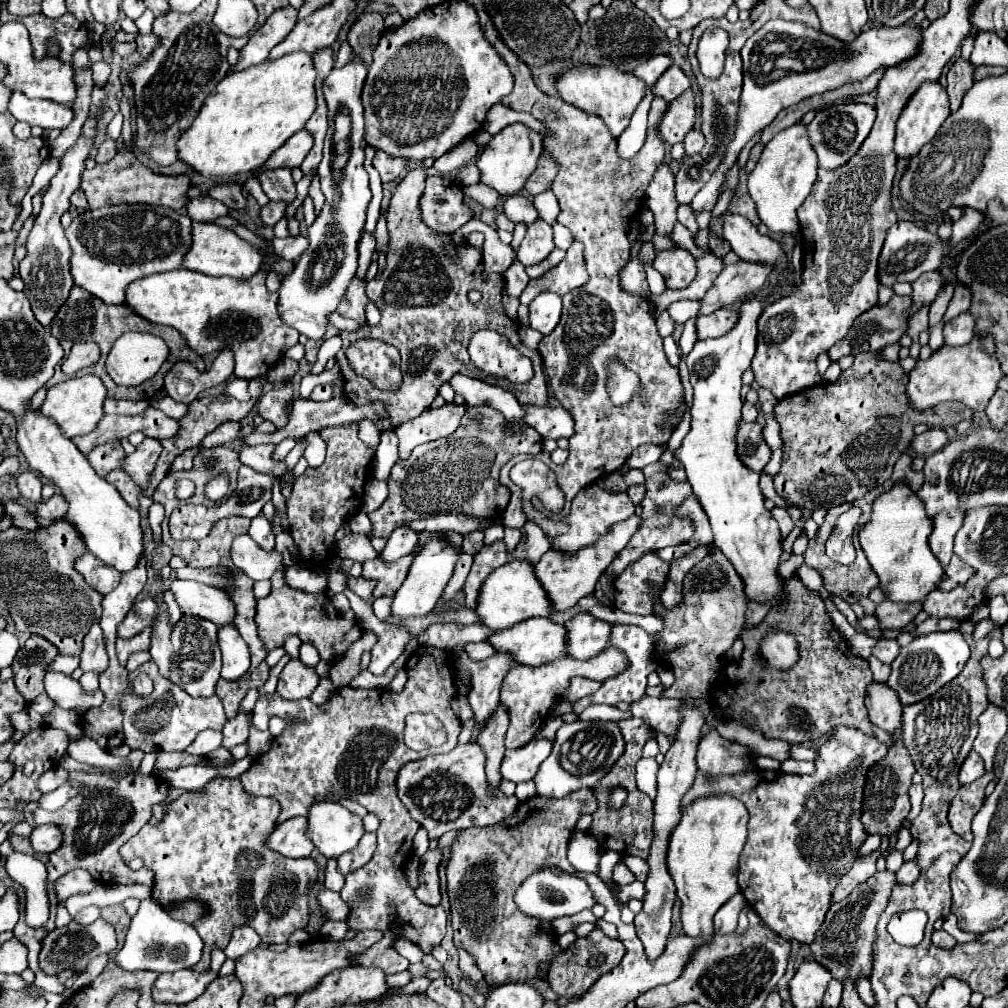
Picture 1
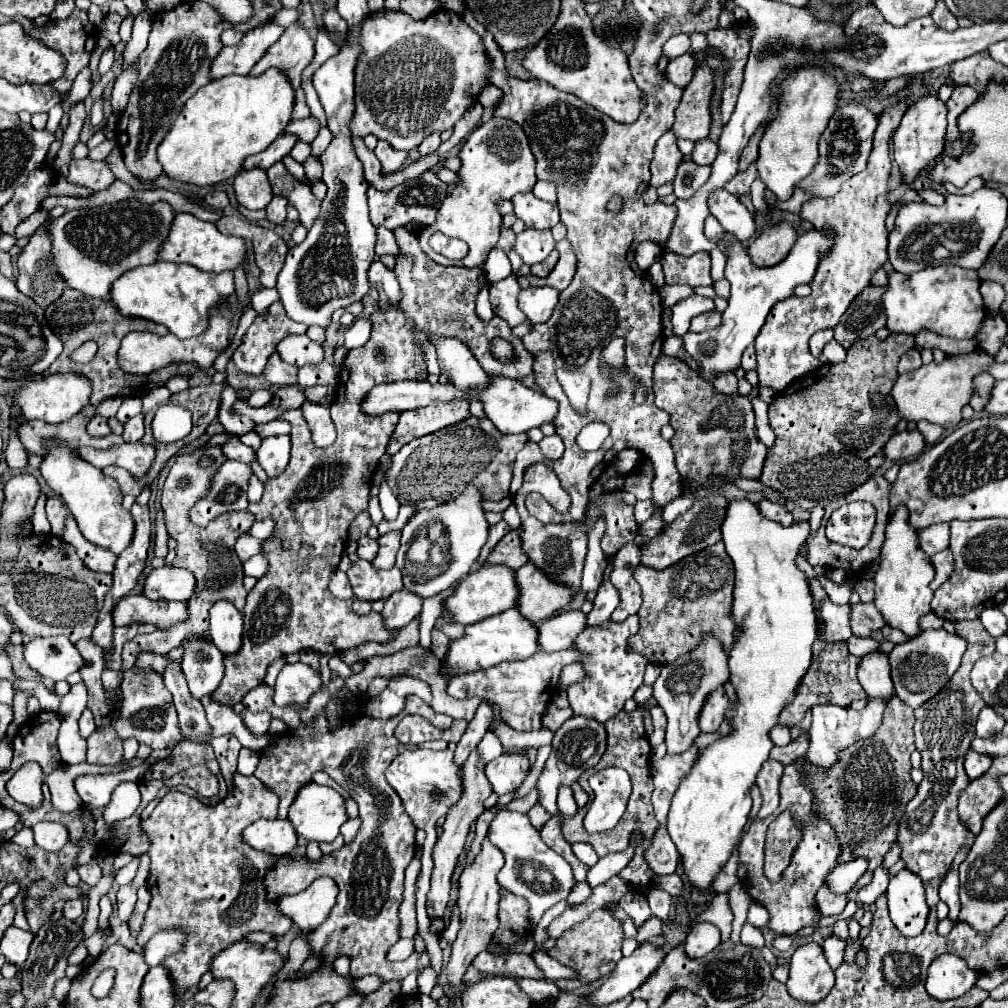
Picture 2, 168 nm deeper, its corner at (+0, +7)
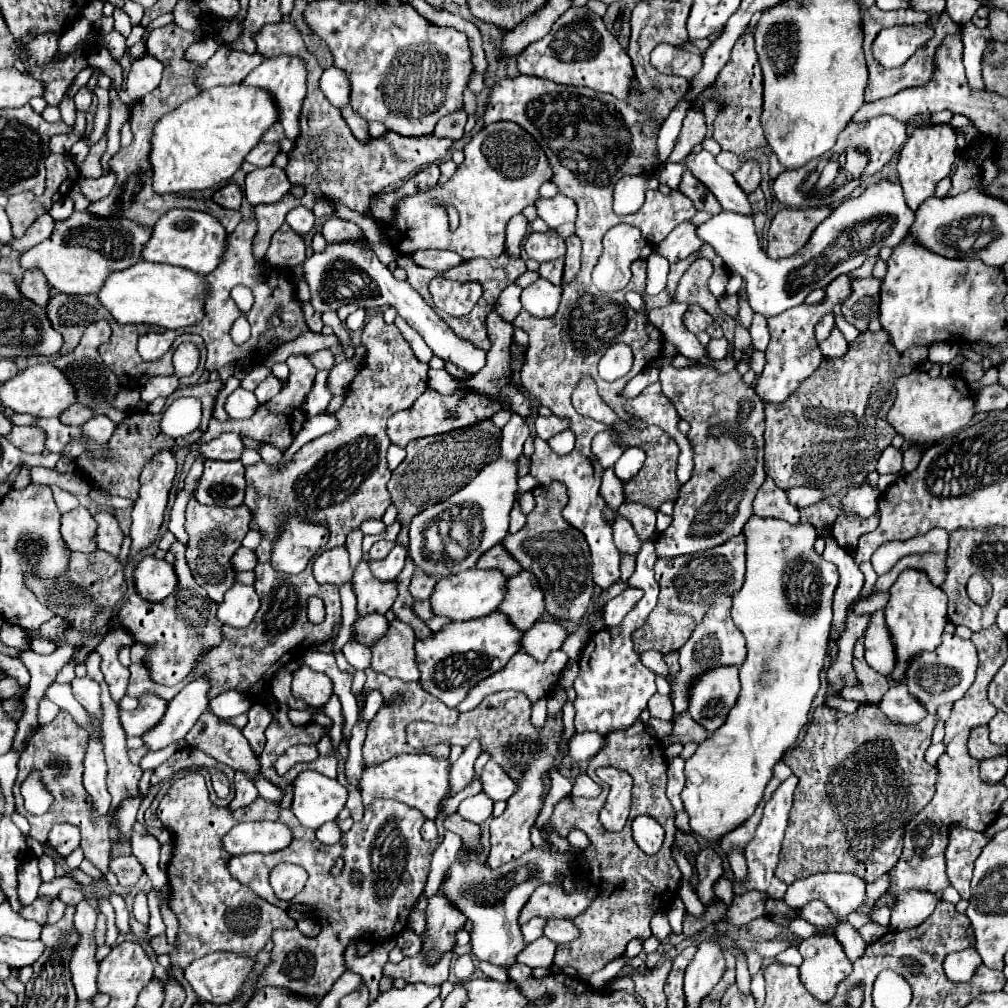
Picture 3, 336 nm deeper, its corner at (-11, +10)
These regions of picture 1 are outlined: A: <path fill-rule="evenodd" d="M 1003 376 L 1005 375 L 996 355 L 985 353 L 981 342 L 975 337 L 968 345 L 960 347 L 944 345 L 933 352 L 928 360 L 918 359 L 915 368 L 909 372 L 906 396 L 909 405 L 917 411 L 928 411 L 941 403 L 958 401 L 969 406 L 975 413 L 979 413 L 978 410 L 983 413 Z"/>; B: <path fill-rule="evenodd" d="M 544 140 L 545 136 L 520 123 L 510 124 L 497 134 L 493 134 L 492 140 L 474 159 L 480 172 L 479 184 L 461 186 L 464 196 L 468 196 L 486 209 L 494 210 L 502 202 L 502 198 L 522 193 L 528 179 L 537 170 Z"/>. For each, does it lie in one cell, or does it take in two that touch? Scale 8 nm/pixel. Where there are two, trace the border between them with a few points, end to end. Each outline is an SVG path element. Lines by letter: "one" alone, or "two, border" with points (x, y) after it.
A: one
B: two, border (479, 183), (485, 183), (491, 187), (501, 198)

